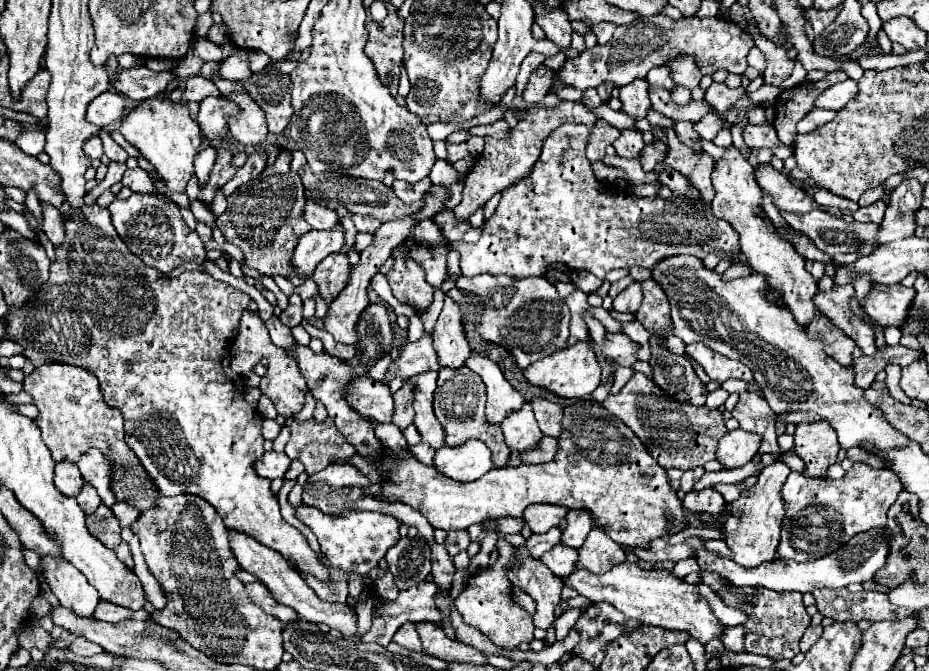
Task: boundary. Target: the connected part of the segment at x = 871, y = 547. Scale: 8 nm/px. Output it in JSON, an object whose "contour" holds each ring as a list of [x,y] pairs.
{"contour":[[[873,529],[873,531],[867,531],[867,533],[859,533],[847,545],[837,549],[835,553],[831,553],[827,557],[821,557],[821,559],[815,559],[815,561],[797,563],[797,561],[789,561],[789,559],[775,559],[773,563],[763,563],[755,569],[741,567],[735,561],[731,561],[729,557],[707,551],[705,549],[705,539],[701,539],[701,537],[689,537],[689,539],[685,539],[685,543],[693,549],[701,571],[719,573],[723,579],[727,579],[729,583],[733,583],[737,587],[739,585],[755,585],[755,587],[773,589],[777,593],[785,593],[785,591],[807,593],[807,591],[821,589],[821,587],[839,589],[839,587],[847,587],[849,583],[871,581],[875,577],[875,573],[885,565],[885,559],[887,559],[887,553],[889,553],[889,543],[887,543],[885,529]]]}

